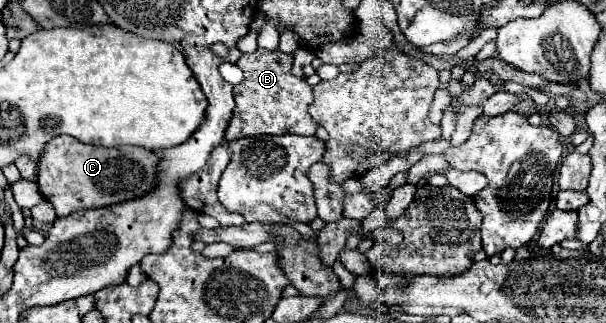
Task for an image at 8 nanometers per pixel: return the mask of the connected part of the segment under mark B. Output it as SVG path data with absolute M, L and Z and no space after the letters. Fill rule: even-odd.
M259 48L253 54L243 54L235 64L243 70L245 78L241 84L233 86L233 96L237 106L225 130L227 142L245 136L261 136L261 134L315 136L317 124L307 114L307 106L309 102L313 102L313 90L303 78L291 74L291 54Z

